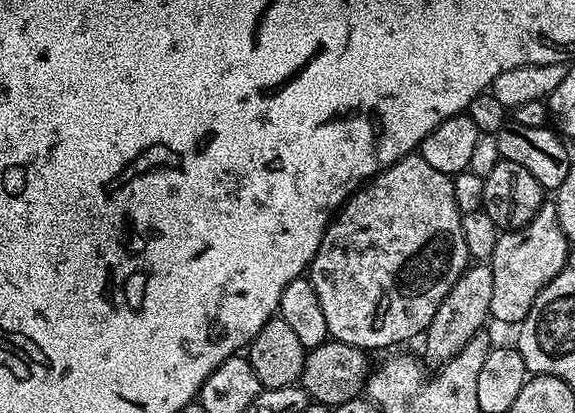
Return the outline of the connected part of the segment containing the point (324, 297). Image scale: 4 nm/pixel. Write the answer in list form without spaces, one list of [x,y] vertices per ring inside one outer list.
[[[421,155],[401,157],[396,163],[388,166],[383,173],[370,178],[362,188],[355,191],[346,200],[340,212],[326,226],[326,233],[322,237],[316,255],[310,261],[308,276],[312,287],[316,287],[316,295],[320,299],[320,307],[324,311],[324,320],[328,323],[330,337],[340,343],[355,345],[357,349],[371,351],[370,349],[386,349],[389,345],[398,345],[401,341],[410,341],[413,337],[421,338],[426,328],[432,323],[432,317],[453,284],[471,264],[472,258],[468,255],[468,243],[464,243],[464,227],[462,226],[463,213],[456,207],[456,195],[452,195],[454,186],[451,174],[436,171],[429,163],[424,163]]]

